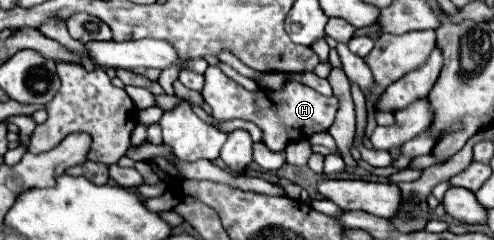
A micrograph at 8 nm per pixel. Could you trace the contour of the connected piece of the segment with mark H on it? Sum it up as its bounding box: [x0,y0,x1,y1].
[203,66,339,152]

